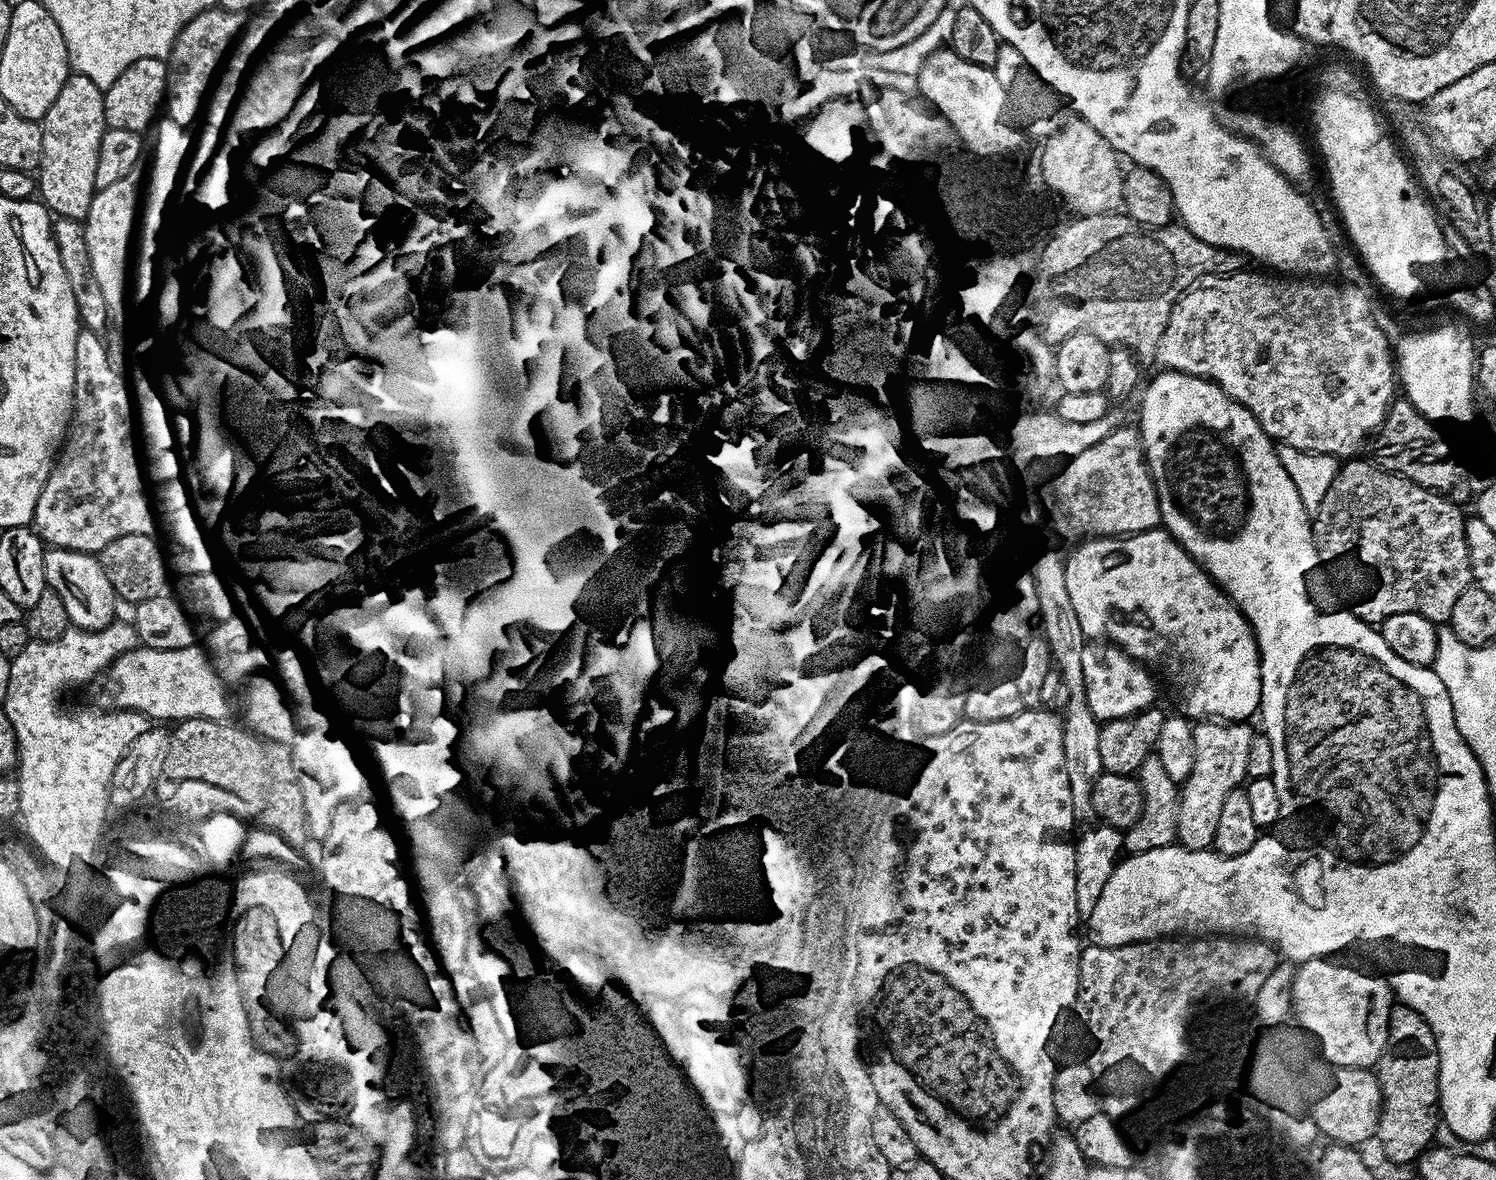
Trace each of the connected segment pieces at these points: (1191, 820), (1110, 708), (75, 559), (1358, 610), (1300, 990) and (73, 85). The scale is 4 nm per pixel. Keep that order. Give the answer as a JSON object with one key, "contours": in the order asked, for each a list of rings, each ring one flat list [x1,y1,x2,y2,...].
{"contours":[[[1200,722,1193,727,1193,768,1179,785,1176,838,1181,848,1189,852,1206,852,1212,848,1222,802,1226,802,1230,790,1245,783,1248,775,1246,758,1254,735,1250,725,1248,722]],[[1111,642,1085,643,1082,650,1082,674,1086,698,1092,707,1093,715,1101,722,1135,716,1157,703,1153,673,1139,660,1127,656,1118,645]],[[49,547,44,553,44,582,62,600,73,629,98,634,113,623,118,597,95,555]],[[1348,458,1341,463,1334,482,1330,482,1330,490,1326,490,1326,498,1322,498,1312,520,1312,537,1318,550,1318,558,1335,595,1339,597,1343,607,1347,608,1349,612,1373,626,1383,624,1386,618,1390,618,1390,614,1410,614,1411,612,1422,614,1422,618,1431,620,1437,626,1447,625,1454,614,1454,602,1458,602,1458,598,1462,598,1464,591,1473,583,1470,550,1466,546,1466,534,1464,533,1466,516,1465,513,1460,513,1463,512,1461,505,1453,504,1447,496,1432,492,1429,488,1418,486,1413,480,1399,476,1397,472,1388,472,1371,459,1369,459,1370,461,1360,459]],[[1340,958,1306,960,1296,971,1296,986,1292,991,1294,1016,1318,1045,1325,1061,1338,1066,1371,1069,1379,1061,1388,1044,1388,1023,1394,1007,1394,993,1383,975,1375,976,1356,964,1343,964]],[[69,74,64,79,62,90,58,90,58,98,50,102,50,110,46,110,44,119,39,121,39,126,42,130,42,154,38,169,39,199,53,217,65,216,71,220,83,222,88,219,92,197,97,191,94,182,94,166,98,166,98,146,102,142,102,134,106,127,102,89,94,82,90,82,90,78,79,74]]]}

